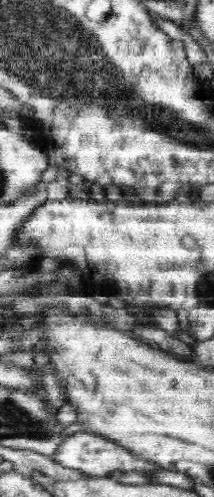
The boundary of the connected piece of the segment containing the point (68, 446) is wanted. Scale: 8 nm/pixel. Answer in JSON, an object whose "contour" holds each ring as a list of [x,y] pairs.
{"contour":[[[77,432],[68,435],[56,448],[53,454],[53,462],[58,462],[66,468],[73,468],[82,471],[86,477],[111,477],[111,472],[122,470],[126,472],[140,472],[150,474],[150,472],[159,471],[161,468],[157,464],[140,459],[135,454],[131,454],[125,448],[107,438],[101,438],[91,432]]]}

